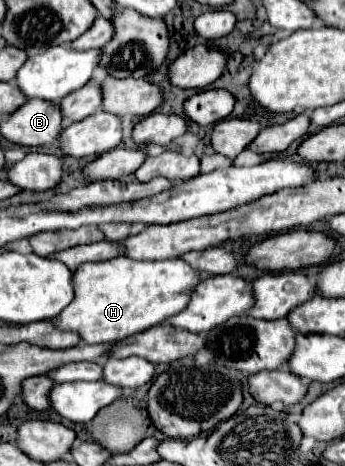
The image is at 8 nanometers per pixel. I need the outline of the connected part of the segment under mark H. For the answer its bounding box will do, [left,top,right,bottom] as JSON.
[54,256,206,344]

